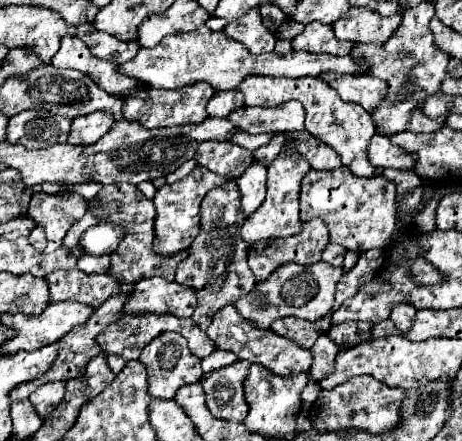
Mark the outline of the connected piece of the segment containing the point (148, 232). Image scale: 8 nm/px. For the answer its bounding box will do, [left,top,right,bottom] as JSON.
[97,183,187,285]

